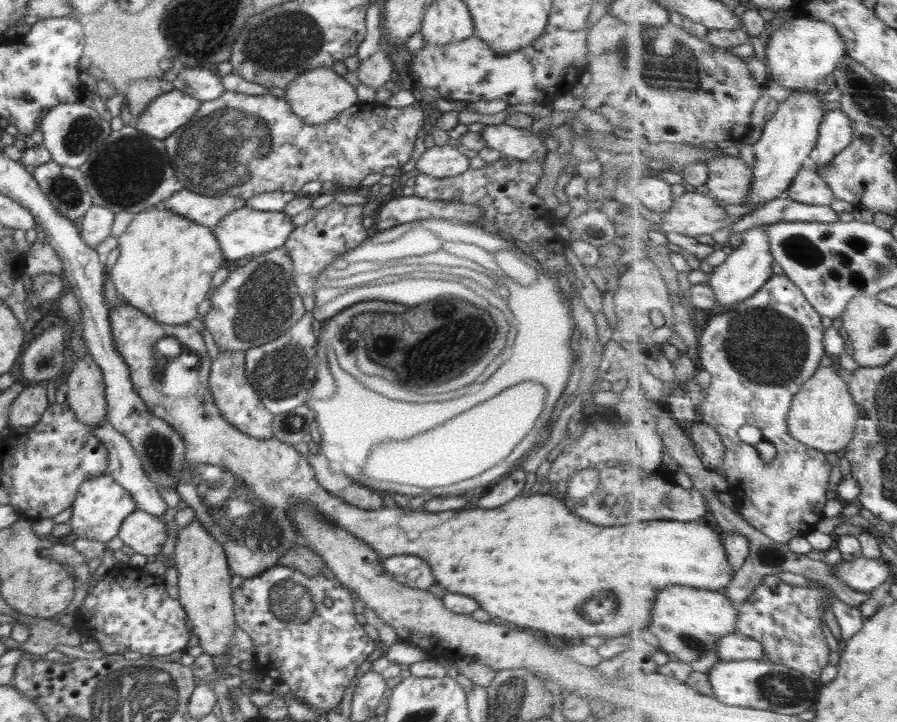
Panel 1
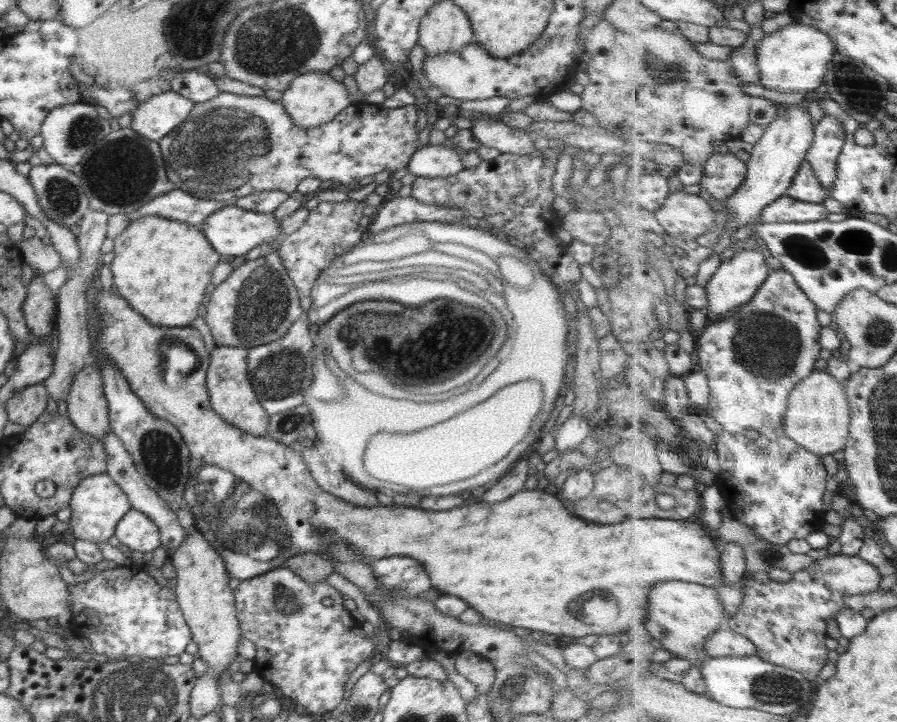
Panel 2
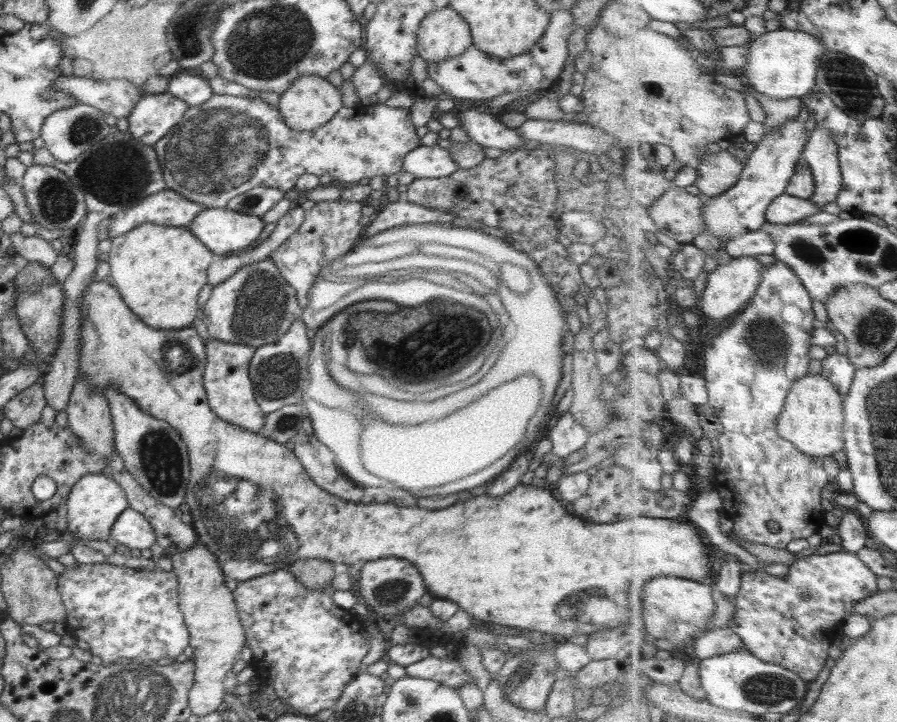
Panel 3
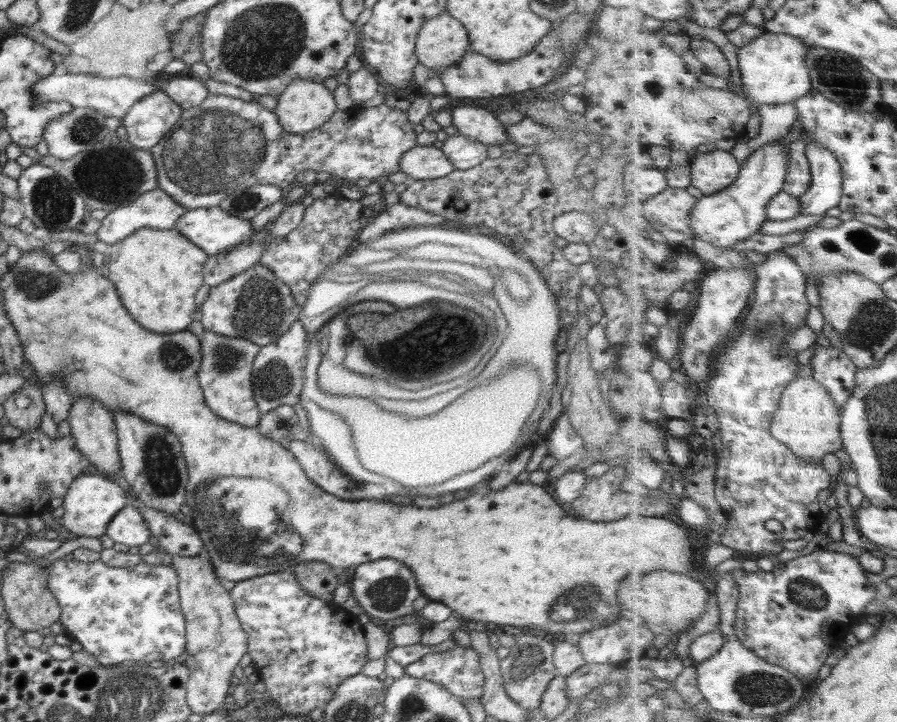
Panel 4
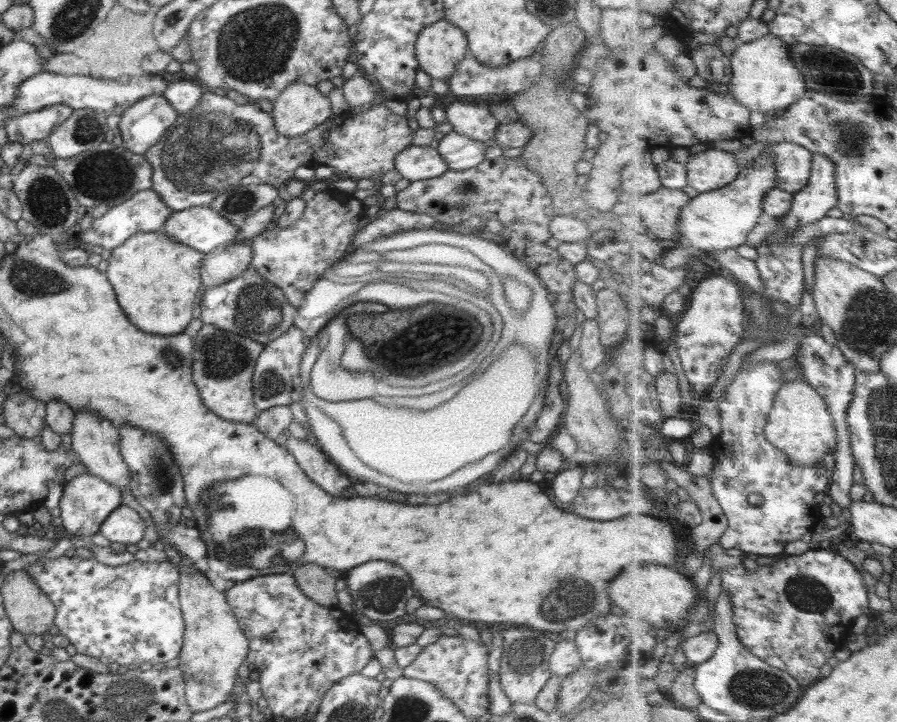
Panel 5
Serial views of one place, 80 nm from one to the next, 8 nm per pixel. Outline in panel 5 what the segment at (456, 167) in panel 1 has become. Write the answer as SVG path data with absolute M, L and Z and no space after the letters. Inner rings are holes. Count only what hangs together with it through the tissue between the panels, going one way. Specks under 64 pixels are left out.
M414 144L395 156L395 168L409 181L436 178L449 169L436 149Z

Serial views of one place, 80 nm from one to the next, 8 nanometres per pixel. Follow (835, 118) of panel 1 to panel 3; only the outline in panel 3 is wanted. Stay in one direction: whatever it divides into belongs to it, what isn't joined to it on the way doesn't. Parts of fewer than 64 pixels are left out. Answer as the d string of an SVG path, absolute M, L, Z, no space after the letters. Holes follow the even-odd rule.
M816 127L803 158L812 165L817 179L817 191L811 196L811 201L822 208L830 202L837 202L844 188L844 177L839 141L833 136L831 128Z

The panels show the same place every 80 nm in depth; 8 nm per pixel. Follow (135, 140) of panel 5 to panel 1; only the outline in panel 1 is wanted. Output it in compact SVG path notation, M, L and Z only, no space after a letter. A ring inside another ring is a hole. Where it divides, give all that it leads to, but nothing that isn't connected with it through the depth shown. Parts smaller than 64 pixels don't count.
M173 89L152 100L139 119L133 120L133 127L163 141L183 124L190 123L200 105L200 100Z

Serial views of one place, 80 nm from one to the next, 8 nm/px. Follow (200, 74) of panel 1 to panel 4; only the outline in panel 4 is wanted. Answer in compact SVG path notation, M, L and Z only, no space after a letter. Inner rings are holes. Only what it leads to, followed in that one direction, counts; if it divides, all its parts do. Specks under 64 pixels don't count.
M192 77L170 80L162 91L174 102L177 102L184 111L199 105L206 97L210 96L206 84Z

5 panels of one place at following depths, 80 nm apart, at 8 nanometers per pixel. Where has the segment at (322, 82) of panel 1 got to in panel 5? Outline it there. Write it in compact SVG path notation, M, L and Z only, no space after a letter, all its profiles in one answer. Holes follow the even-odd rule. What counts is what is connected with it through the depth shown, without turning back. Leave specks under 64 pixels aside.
M293 82L281 92L273 101L272 118L276 132L282 136L300 136L309 130L320 126L332 115L332 107L328 97L323 96L316 87L304 84L304 82Z

